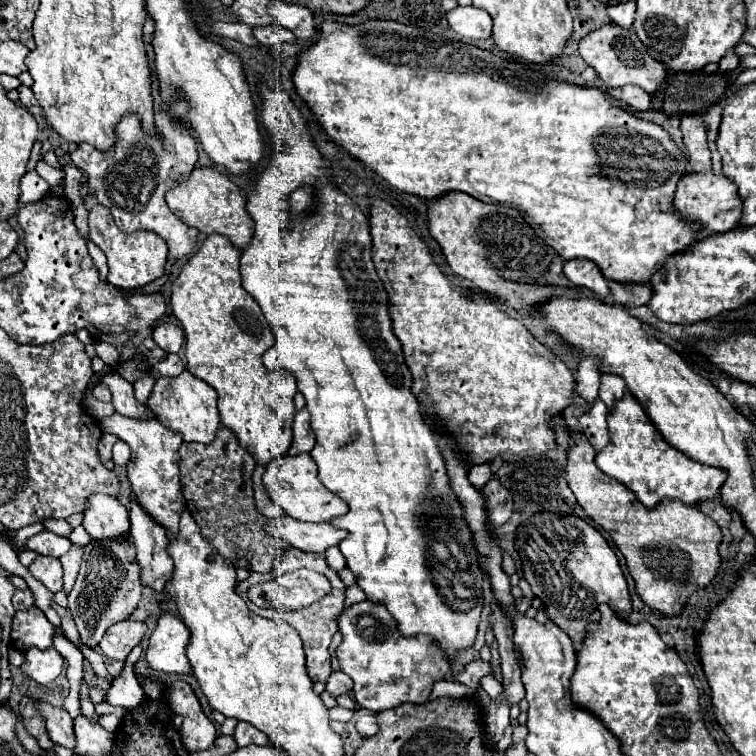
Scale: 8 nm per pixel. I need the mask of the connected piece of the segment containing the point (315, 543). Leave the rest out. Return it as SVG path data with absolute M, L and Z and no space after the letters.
M293 517L271 519L267 531L279 541L293 545L295 549L311 553L325 553L329 547L339 545L347 537L347 531L329 523L303 523Z

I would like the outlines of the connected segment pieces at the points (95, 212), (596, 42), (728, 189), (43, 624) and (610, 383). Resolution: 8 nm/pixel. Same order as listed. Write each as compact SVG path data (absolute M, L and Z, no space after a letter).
M99 203L93 205L93 209L89 211L89 237L107 255L107 265L109 265L107 281L119 289L145 287L147 283L159 279L165 271L165 263L167 263L165 239L153 231L135 231L135 233L119 231L111 211Z
M605 25L601 29L591 31L579 41L579 53L583 61L597 71L597 75L607 87L637 85L647 93L655 93L667 79L667 67L647 53L645 45L639 41L635 31L623 29L619 25Z
M703 171L703 173L687 173L679 179L673 205L677 213L701 227L703 235L717 235L717 233L727 233L739 225L741 219L741 199L737 195L737 187L733 181L729 181L721 173L713 171Z
M31 607L27 611L19 611L13 621L13 647L17 651L27 651L29 647L47 649L51 647L53 637L53 625L45 617L45 613L39 607Z
M601 375L601 387L599 387L599 399L613 409L615 401L621 401L627 393L627 385L621 377L615 375Z

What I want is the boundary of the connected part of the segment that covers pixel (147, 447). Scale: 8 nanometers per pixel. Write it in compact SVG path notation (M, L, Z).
M155 415L149 419L131 419L131 417L105 417L101 421L103 433L113 433L119 439L123 439L131 447L131 461L127 463L127 477L131 483L131 489L139 503L143 503L143 509L151 513L163 527L169 529L171 535L177 535L179 531L179 515L185 507L181 485L179 485L179 445L181 437L179 433L173 433L169 427L165 427Z

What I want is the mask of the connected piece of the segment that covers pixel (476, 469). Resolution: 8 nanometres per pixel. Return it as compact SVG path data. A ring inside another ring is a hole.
M481 463L481 465L473 465L469 469L469 481L481 489L489 479L493 477L493 471L491 471L491 463Z

